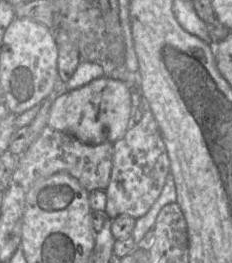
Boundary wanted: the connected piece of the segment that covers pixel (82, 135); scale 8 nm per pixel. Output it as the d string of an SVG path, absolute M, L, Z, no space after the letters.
M104 74L76 90L59 96L52 103L47 126L69 133L85 144L113 144L126 134L131 111L131 87Z

